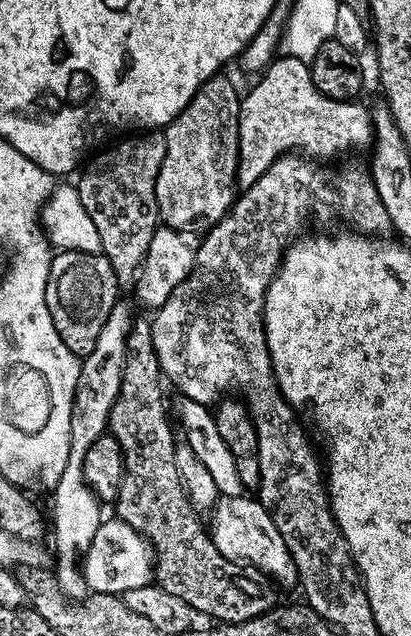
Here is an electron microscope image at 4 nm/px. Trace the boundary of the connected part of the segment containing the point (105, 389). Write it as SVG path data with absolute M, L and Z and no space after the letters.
M124 300L117 301L116 307L110 312L102 332L98 332L98 340L94 343L93 350L81 361L78 372L78 384L74 392L74 404L70 412L70 456L66 460L66 469L62 472L62 477L58 479L55 490L51 491L52 498L52 522L50 518L50 530L56 533L56 556L58 558L54 573L59 591L72 601L80 601L89 594L88 585L82 573L80 559L90 548L90 540L94 540L94 532L98 532L102 515L102 503L96 497L96 493L86 484L84 475L84 461L86 452L90 452L90 444L103 436L108 428L110 420L110 408L114 408L114 400L118 400L118 392L122 388L122 372L124 371L124 359L126 357L126 343L129 341L128 328L134 321L134 313Z

